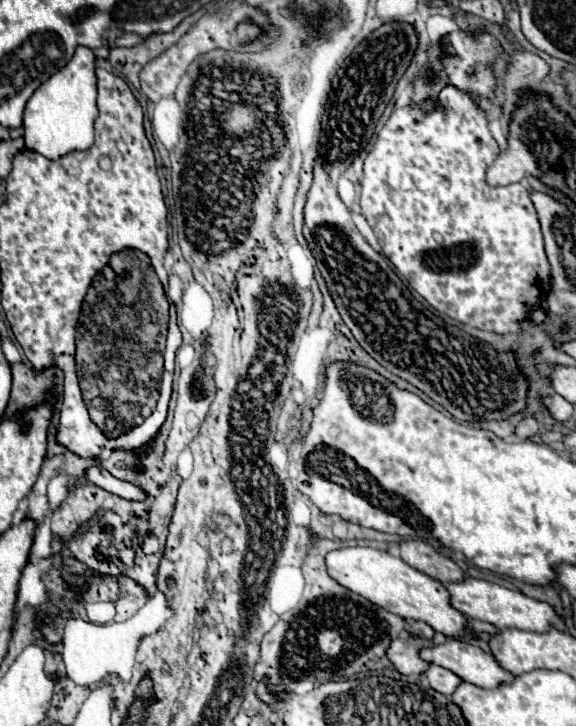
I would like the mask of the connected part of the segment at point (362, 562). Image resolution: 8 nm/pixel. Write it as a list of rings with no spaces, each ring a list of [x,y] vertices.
[[[344,546],[326,554],[328,574],[344,588],[356,592],[378,608],[384,608],[392,614],[398,614],[408,620],[422,620],[430,624],[436,632],[444,636],[466,634],[466,618],[450,606],[450,596],[438,580],[414,570],[402,558],[390,556],[384,550],[362,548],[362,546]]]

